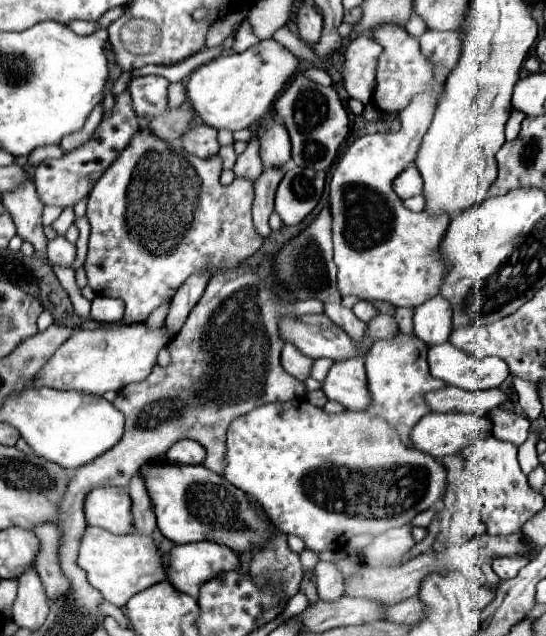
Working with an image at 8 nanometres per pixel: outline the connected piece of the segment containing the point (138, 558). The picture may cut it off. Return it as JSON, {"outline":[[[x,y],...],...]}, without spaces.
{"outline":[[[87,527],[81,539],[77,565],[87,573],[87,581],[101,591],[101,595],[117,605],[123,607],[131,595],[167,579],[161,555],[151,537],[139,537],[135,533],[129,535],[113,535],[101,527]]]}

